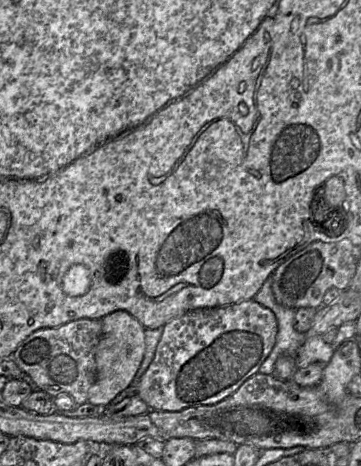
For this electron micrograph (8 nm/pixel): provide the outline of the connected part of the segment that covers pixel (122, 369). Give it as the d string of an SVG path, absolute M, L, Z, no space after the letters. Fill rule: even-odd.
M125 310L114 311L102 319L101 337L95 353L96 379L88 392L87 401L108 406L132 382L145 352L145 327Z

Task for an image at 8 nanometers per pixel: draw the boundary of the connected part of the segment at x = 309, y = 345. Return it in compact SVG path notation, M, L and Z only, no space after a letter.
M270 276L263 283L260 290L255 294L253 300L270 309L274 313L277 320L277 335L274 347L261 364L258 370L259 373L267 375L272 374L275 362L281 355L291 356L294 359L298 369L306 367L311 363L327 364L331 360L335 350L332 348L331 344L323 341L322 336L307 336L305 332L298 332L295 330L294 318L296 310L279 305L275 301L272 292L272 278Z

